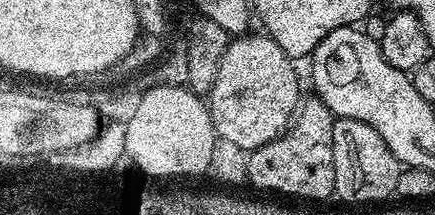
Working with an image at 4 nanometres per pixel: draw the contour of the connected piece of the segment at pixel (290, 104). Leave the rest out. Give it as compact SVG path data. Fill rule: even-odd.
M251 32L232 39L207 98L216 135L248 152L283 135L301 102L293 64L292 57L266 33Z

